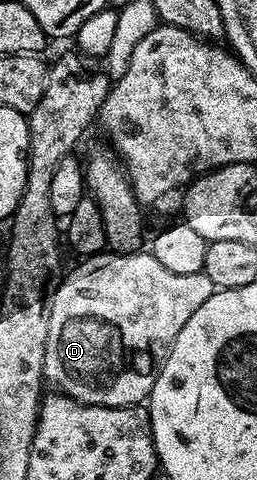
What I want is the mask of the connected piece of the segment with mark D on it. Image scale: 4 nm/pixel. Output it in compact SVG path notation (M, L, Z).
M103 253L81 260L82 263L50 295L48 345L44 349L43 380L51 388L77 403L101 407L133 407L149 400L150 390L162 362L188 317L212 297L216 288L202 273L172 273L149 253L119 255Z

